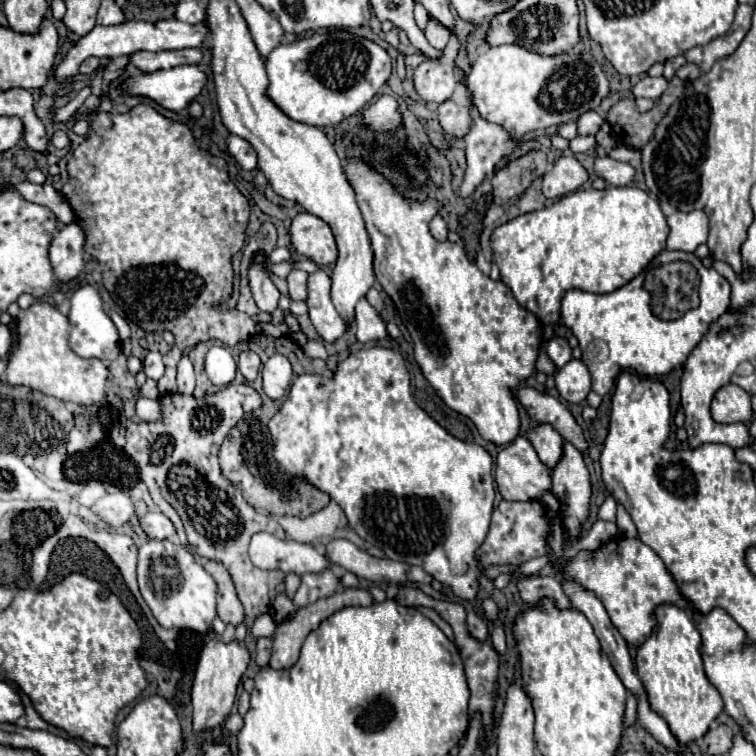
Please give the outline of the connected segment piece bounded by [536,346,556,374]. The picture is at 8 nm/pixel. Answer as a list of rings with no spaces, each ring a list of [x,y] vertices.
[[[546,346],[540,350],[540,356],[538,356],[538,362],[536,362],[536,370],[542,370],[544,374],[552,374],[556,370],[556,366],[548,360],[546,356]]]

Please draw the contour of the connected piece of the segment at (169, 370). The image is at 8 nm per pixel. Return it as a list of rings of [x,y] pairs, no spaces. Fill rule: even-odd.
[[[164,360],[166,374],[158,380],[158,390],[162,396],[176,392],[176,364],[178,360]]]

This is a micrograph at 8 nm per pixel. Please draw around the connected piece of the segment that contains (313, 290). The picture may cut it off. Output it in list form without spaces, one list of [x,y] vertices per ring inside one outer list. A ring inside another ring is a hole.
[[[316,272],[308,278],[306,304],[312,326],[324,342],[336,342],[346,332],[346,324],[330,300],[330,276],[326,272]]]

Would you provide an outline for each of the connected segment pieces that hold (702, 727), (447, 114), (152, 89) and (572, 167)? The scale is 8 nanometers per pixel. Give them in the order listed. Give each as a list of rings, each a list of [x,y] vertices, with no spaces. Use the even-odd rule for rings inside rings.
[[[666,604],[656,610],[656,628],[636,654],[636,670],[644,684],[648,704],[660,718],[666,720],[680,744],[690,744],[702,738],[708,732],[710,722],[724,710],[720,692],[704,674],[698,648],[700,634],[692,616],[674,604]]]
[[[450,100],[442,102],[436,110],[438,114],[438,122],[446,134],[446,138],[456,140],[456,138],[464,138],[470,130],[470,112],[466,106],[458,106]]]
[[[192,64],[128,78],[128,82],[124,84],[124,92],[148,96],[162,108],[178,112],[194,102],[194,98],[202,92],[204,84],[206,74]]]
[[[560,156],[552,170],[542,176],[542,194],[546,198],[560,198],[578,190],[586,180],[588,174],[574,156]]]

